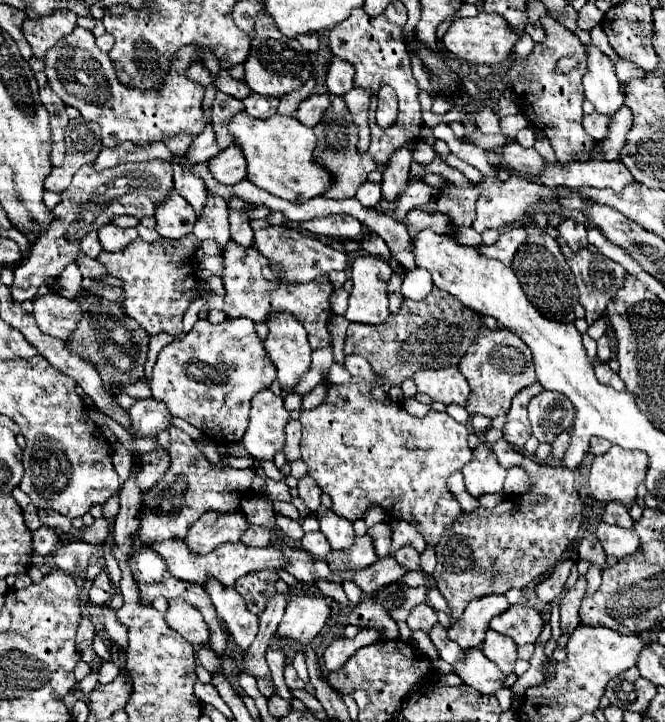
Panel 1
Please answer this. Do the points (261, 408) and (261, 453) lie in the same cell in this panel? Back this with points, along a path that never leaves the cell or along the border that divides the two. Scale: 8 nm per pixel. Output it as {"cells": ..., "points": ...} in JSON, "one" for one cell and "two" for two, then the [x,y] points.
{"cells":"one","points":[[255,430]]}

